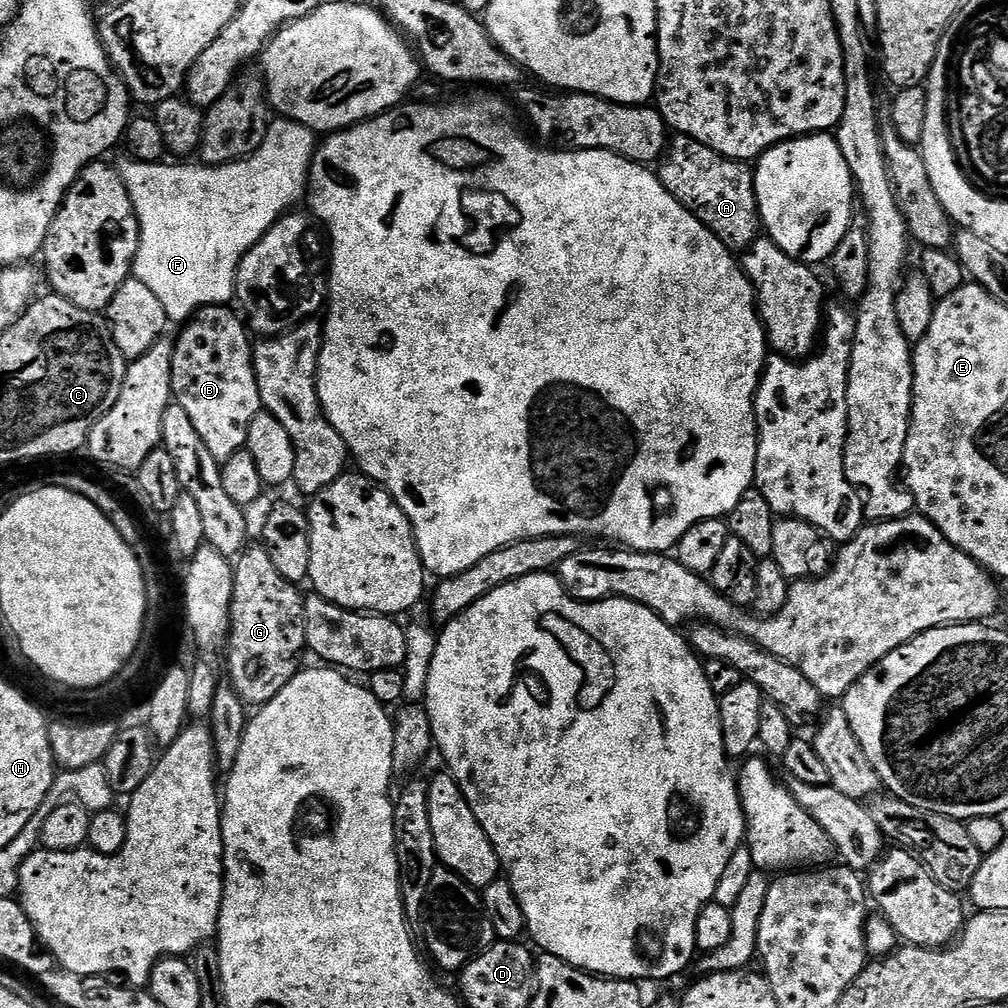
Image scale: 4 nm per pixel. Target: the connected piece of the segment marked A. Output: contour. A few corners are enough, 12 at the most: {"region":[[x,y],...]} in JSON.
{"region":[[677,135],[662,186],[733,253],[761,239],[751,163]]}

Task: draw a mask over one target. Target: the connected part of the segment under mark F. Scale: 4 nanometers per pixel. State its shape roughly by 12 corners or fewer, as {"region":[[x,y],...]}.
{"region":[[269,123],[247,160],[119,174],[135,279],[173,325],[235,297],[305,195],[317,137]]}

